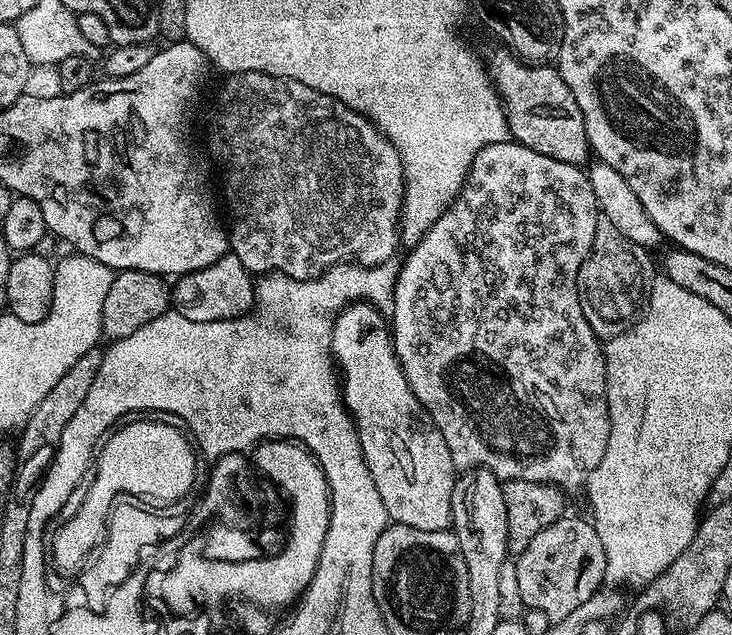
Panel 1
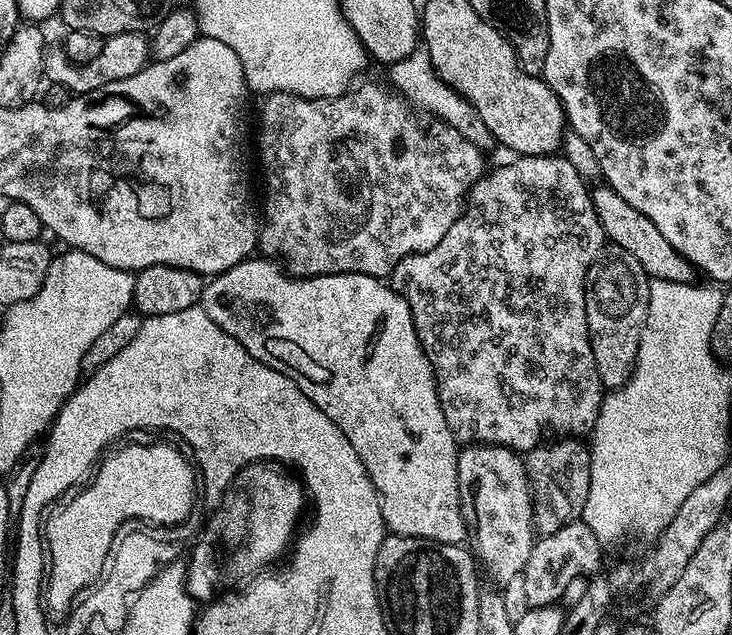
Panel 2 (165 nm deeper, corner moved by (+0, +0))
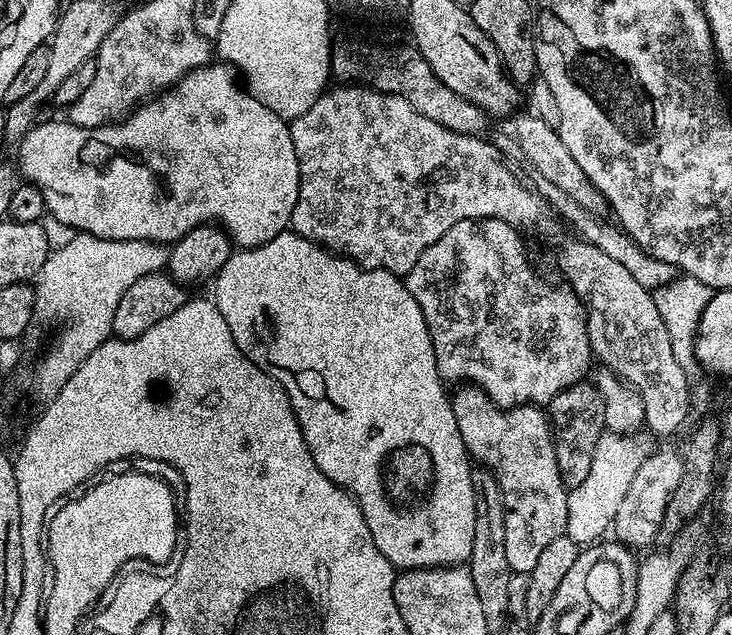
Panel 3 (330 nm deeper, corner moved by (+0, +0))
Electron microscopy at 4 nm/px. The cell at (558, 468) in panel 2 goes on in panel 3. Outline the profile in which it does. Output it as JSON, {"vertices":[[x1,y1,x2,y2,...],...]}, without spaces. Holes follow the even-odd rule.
{"vertices":[[581,382,562,390,562,394,547,404,546,415,552,426,554,450,564,487,571,490,582,486,582,481,590,474,590,466,594,466,594,450,598,450,598,442,606,432,604,403,595,383]]}

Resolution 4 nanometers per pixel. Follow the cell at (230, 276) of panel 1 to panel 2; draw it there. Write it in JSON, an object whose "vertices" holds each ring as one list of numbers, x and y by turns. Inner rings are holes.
{"vertices":[[256,259,243,260,238,266,211,277,205,283,204,293,200,299,204,313,219,328,226,330,226,334,230,334,230,338,237,340,251,356,258,358,258,362,262,362,292,379,298,386,298,390,302,390,302,394,306,394,306,398,310,402,314,402,314,406,318,410,322,410,324,417,330,422,334,422,334,426,338,426,338,430,342,430,342,434,346,434,346,438,350,438,350,446,354,446,354,454,358,454,358,458,362,458,362,466,366,466,366,474,370,474,370,482,374,482,374,490,380,499,384,526,389,533,433,540,439,544,463,545,468,536,468,528,464,524,460,491,458,490,458,462,456,461,458,441,446,422,446,414,442,414,442,406,436,393,436,379,432,373,430,362,422,350,418,334,414,330,414,322,408,303,392,289,391,283,385,282,378,276,367,276,357,272,339,272,333,276,294,276,285,271,275,259]]}

